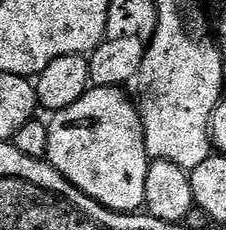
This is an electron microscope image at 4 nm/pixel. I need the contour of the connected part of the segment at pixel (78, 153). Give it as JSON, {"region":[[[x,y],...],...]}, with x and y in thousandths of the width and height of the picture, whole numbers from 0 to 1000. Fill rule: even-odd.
{"region":[[[412,374],[350,443],[248,491],[217,539],[208,696],[265,765],[456,900],[588,930],[642,904],[668,683],[642,630],[628,491],[535,400],[549,396],[531,378]]]}

